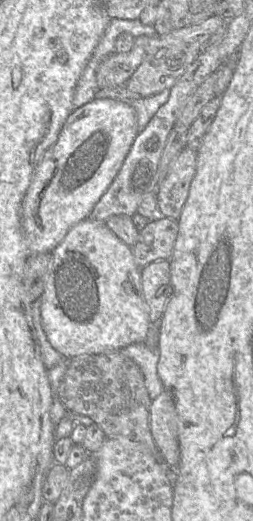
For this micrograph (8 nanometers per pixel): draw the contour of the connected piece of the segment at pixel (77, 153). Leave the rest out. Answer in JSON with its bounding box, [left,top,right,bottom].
[21,99,137,254]

